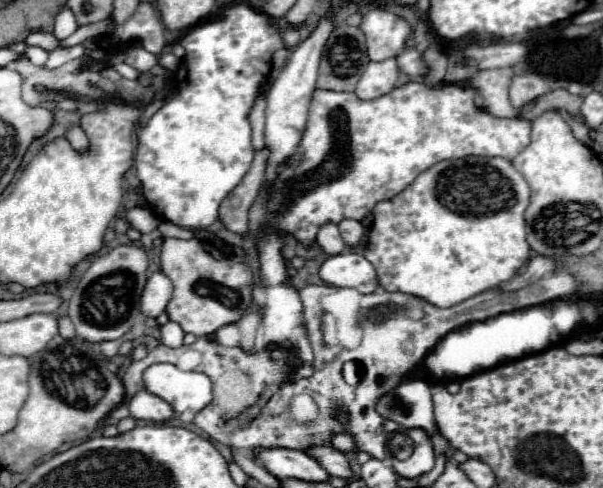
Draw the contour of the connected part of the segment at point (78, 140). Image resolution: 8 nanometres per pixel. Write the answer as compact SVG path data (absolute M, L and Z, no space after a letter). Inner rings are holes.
M70 126L70 128L66 130L66 138L68 138L68 140L70 140L70 144L72 144L74 148L78 148L78 150L84 150L84 148L88 146L86 134L84 134L78 126Z

